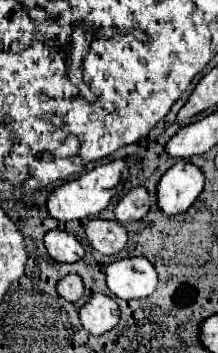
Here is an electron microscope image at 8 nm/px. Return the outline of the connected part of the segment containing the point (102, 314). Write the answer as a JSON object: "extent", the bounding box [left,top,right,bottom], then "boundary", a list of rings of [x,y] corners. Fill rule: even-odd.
{"extent":[79,295,119,335],"boundary":[[[93,295],[79,311],[81,323],[87,333],[103,335],[111,331],[119,321],[119,307],[113,297],[109,295]]]}

